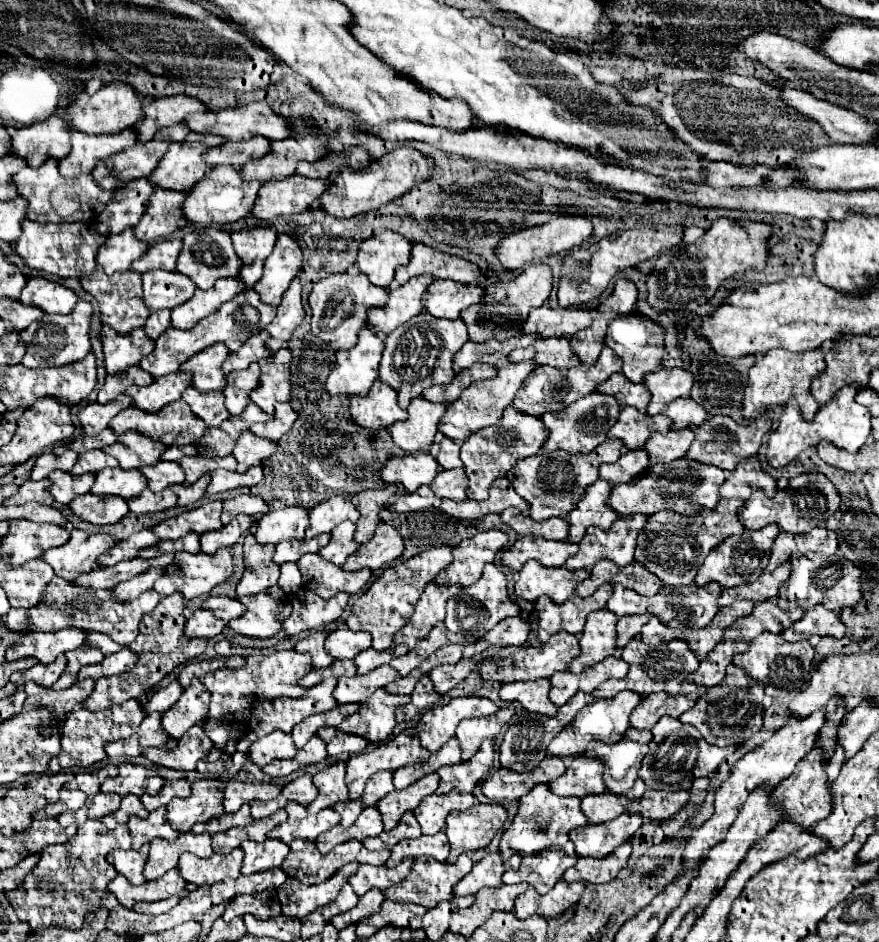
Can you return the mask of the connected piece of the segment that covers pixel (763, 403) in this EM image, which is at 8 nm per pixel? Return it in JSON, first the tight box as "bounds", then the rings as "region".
{"bounds":[742,349,826,419],"region":[[[772,349],[768,353],[764,353],[756,361],[756,365],[750,369],[748,387],[746,387],[744,401],[742,401],[744,415],[750,417],[754,411],[762,409],[762,407],[786,405],[790,395],[794,395],[798,399],[798,405],[800,405],[804,419],[812,419],[814,413],[820,409],[820,405],[816,403],[814,395],[810,393],[810,385],[812,385],[812,379],[824,371],[824,367],[826,367],[826,363],[824,363],[822,349],[806,351],[806,353],[790,353],[790,351],[782,351],[782,349]]]}

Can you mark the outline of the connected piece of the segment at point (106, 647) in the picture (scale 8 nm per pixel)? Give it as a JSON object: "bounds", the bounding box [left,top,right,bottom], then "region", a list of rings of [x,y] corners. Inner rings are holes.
{"bounds":[84,633,122,655],"region":[[[88,633],[88,637],[86,637],[84,643],[90,643],[90,645],[94,645],[94,647],[98,647],[100,651],[104,651],[104,655],[110,655],[110,653],[122,649],[120,645],[112,643],[112,639],[108,639],[106,635],[96,635],[96,633]]]}

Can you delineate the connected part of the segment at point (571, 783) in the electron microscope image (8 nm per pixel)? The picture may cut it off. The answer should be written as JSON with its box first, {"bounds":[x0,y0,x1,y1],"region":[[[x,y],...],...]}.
{"bounds":[550,755,604,797],"region":[[[578,755],[568,765],[566,773],[550,783],[550,789],[560,797],[584,797],[588,793],[604,793],[604,763],[598,759]]]}

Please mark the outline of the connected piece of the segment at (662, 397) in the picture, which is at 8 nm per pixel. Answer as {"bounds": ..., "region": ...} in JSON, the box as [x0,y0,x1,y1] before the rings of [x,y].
{"bounds":[644,367,694,415],"region":[[[660,367],[660,371],[648,373],[644,377],[644,383],[648,391],[652,393],[652,401],[646,409],[648,415],[664,413],[668,403],[672,403],[678,397],[688,397],[690,389],[694,385],[694,375],[682,367]]]}

